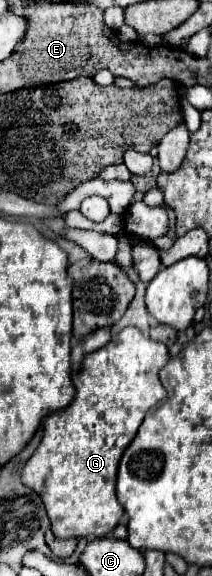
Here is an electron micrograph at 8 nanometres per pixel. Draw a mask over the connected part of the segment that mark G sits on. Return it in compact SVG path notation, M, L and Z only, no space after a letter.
M125 327L115 339L111 339L99 351L89 353L83 359L79 373L73 373L73 385L77 395L73 403L61 411L47 417L43 425L43 437L31 459L21 471L21 481L31 487L41 499L51 519L51 531L59 539L67 537L107 537L113 533L115 525L121 521L125 509L121 507L115 485L117 485L117 465L123 451L137 435L137 429L145 413L165 399L165 389L157 377L161 367L169 361L169 351L163 343L145 337L135 327Z

